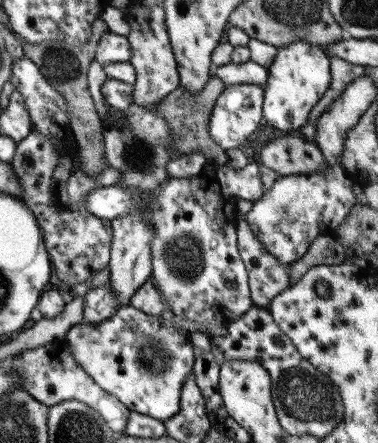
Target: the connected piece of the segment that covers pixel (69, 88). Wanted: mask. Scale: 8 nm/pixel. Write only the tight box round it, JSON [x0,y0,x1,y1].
[21,18,108,177]

